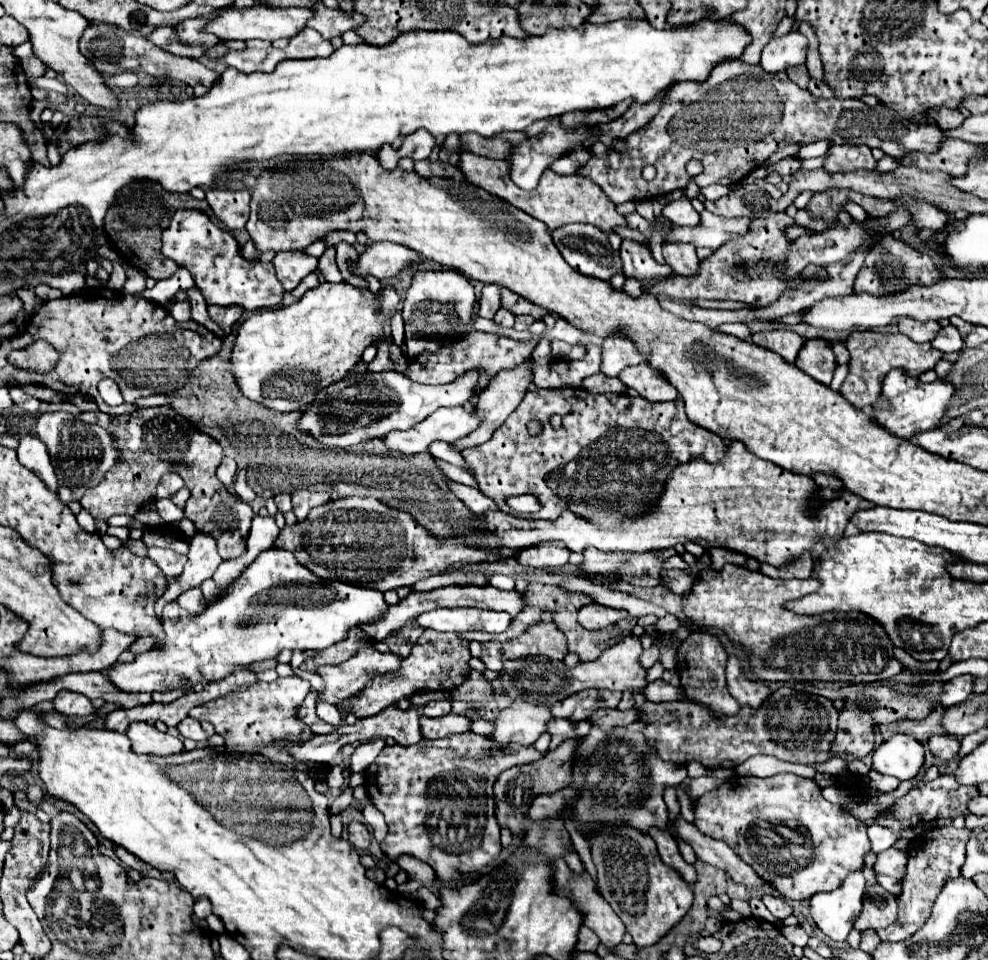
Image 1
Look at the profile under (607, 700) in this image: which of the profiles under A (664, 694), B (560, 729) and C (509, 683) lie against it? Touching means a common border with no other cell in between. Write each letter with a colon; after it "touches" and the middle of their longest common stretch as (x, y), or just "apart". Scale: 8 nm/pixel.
A: apart
B: touches (569, 720)
C: touches (585, 690)

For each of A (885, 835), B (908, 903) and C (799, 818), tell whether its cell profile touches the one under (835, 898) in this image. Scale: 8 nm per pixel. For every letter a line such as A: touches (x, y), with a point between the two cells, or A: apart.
A: apart
B: apart
C: touches (837, 886)

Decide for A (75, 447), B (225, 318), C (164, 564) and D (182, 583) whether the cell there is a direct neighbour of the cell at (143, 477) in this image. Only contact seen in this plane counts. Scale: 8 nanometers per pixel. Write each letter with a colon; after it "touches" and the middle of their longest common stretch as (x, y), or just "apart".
A: touches (117, 456)
B: apart
C: apart
D: touches (214, 542)

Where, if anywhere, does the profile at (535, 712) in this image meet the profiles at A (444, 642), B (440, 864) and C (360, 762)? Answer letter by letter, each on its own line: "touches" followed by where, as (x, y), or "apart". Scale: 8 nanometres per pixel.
A: apart
B: touches (514, 742)
C: apart

